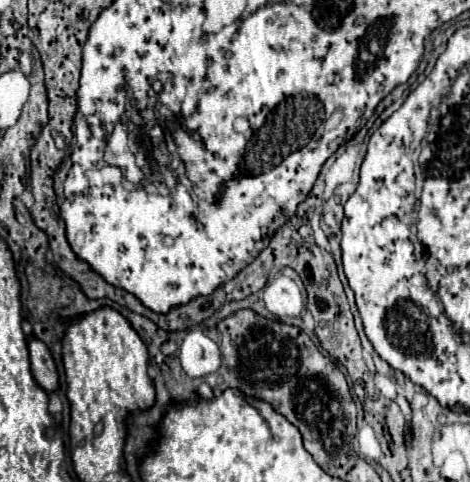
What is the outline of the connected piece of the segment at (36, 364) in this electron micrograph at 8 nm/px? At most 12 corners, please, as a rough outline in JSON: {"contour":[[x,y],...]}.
{"contour":[[39,339],[27,351],[35,381],[53,391],[59,385],[53,357]]}

